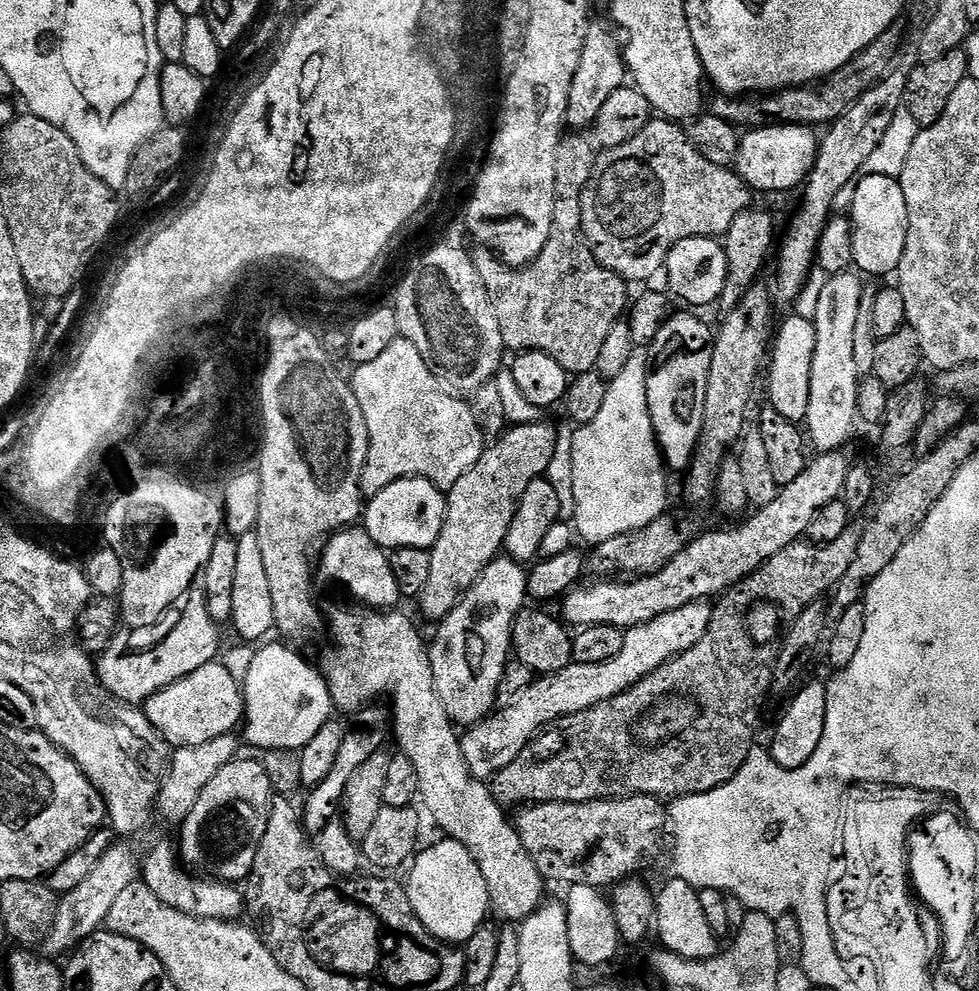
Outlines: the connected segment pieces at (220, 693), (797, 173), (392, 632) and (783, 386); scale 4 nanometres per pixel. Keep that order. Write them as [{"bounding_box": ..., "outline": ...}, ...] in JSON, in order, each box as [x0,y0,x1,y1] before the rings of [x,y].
[{"bounding_box":[142,662,245,749],"outline":[[[213,662],[194,670],[194,674],[158,690],[149,700],[144,701],[142,710],[148,721],[160,731],[162,738],[173,749],[202,746],[202,742],[214,742],[214,738],[233,735],[241,727],[245,719],[244,693],[241,681],[230,678],[230,670],[226,670],[223,663]]]},{"bounding_box":[735,124,819,192],"outline":[[[780,124],[778,127],[755,128],[742,137],[736,155],[735,171],[755,191],[786,192],[799,189],[812,172],[817,158],[819,137],[811,127],[801,124]]]},{"bounding_box":[322,606,545,922],"outline":[[[363,606],[352,607],[356,608],[342,608],[332,616],[330,614],[328,618],[334,648],[325,656],[322,672],[331,694],[333,707],[337,711],[354,714],[375,703],[377,701],[375,699],[382,697],[383,694],[390,694],[392,732],[394,738],[396,736],[398,740],[401,753],[410,758],[414,768],[418,770],[421,803],[424,802],[429,814],[443,831],[441,833],[466,846],[471,857],[478,863],[478,868],[486,881],[491,907],[510,919],[508,920],[510,922],[523,922],[543,904],[545,878],[534,865],[534,860],[526,853],[513,821],[509,817],[506,818],[507,811],[493,798],[491,787],[477,780],[466,766],[465,756],[461,752],[459,733],[438,696],[431,653],[426,647],[426,640],[424,644],[411,618],[400,613],[400,610],[380,611]]]},{"bounding_box":[766,314,816,422],"outline":[[[789,314],[784,321],[779,321],[770,345],[770,359],[766,364],[766,380],[768,376],[767,403],[782,418],[790,418],[797,422],[807,421],[810,406],[810,366],[814,362],[814,346],[816,345],[816,325],[811,320],[795,314]]]}]

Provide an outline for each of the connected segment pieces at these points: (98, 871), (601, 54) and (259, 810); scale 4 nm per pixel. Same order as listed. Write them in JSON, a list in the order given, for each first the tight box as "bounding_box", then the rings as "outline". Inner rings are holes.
[{"bounding_box":[42,843,142,958],"outline":[[[113,843],[112,847],[106,850],[106,854],[102,854],[98,866],[90,870],[90,875],[79,886],[74,886],[74,890],[60,896],[60,909],[54,918],[54,926],[42,945],[43,951],[49,957],[60,958],[56,956],[62,955],[63,952],[71,953],[79,948],[81,942],[88,936],[101,931],[105,927],[114,901],[122,894],[122,890],[126,890],[126,886],[137,883],[142,872],[142,860],[139,855],[136,857],[135,850],[128,844],[131,843]]]},{"bounding_box":[566,19,630,130],"outline":[[[593,19],[589,23],[586,42],[582,45],[582,59],[578,61],[574,82],[570,82],[570,102],[566,110],[566,124],[572,130],[591,129],[596,123],[599,112],[602,111],[606,98],[610,98],[614,90],[625,87],[630,76],[628,65],[624,63],[621,37],[619,35],[616,37],[612,33],[613,25],[607,19],[605,20]]]},{"bounding_box":[178,758,274,882],"outline":[[[237,758],[222,766],[206,790],[194,802],[194,810],[179,825],[180,840],[178,839],[178,855],[185,865],[193,873],[203,874],[205,877],[221,882],[244,882],[252,872],[254,866],[254,854],[258,854],[258,846],[262,842],[262,834],[266,830],[268,821],[268,809],[271,808],[274,799],[274,791],[267,777],[266,770],[260,764],[259,759],[243,760]]]}]

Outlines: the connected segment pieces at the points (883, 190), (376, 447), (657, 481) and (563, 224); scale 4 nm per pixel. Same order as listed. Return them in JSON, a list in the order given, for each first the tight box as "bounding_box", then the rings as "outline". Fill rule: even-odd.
[{"bounding_box":[850,176,910,277],"outline":[[[865,176],[855,188],[851,193],[852,212],[850,211],[854,238],[852,263],[865,277],[888,276],[891,272],[893,275],[899,269],[902,254],[906,254],[906,234],[910,226],[906,194],[902,194],[899,179],[894,176]]]},{"bounding_box":[350,338,486,497],"outline":[[[398,338],[394,342],[390,342],[390,347],[379,358],[374,358],[374,362],[355,365],[354,371],[356,373],[350,376],[350,383],[358,398],[358,406],[362,406],[362,418],[366,418],[366,430],[368,431],[368,462],[362,470],[360,479],[360,490],[365,497],[377,496],[379,492],[386,490],[386,486],[399,480],[429,480],[435,488],[447,490],[454,486],[454,482],[458,482],[458,478],[462,478],[462,474],[466,474],[466,470],[470,470],[470,466],[474,466],[474,462],[478,462],[478,458],[482,458],[486,447],[486,437],[474,420],[471,403],[441,384],[440,379],[430,370],[430,366],[426,366],[422,354],[418,354],[418,346],[414,346],[414,342]]]},{"bounding_box":[546,351,669,546],"outline":[[[633,351],[622,374],[618,374],[618,378],[609,383],[602,411],[591,422],[579,425],[575,429],[576,437],[573,436],[571,427],[561,427],[557,431],[554,458],[551,459],[546,478],[557,491],[560,520],[574,520],[575,535],[579,539],[581,536],[588,546],[607,542],[609,538],[618,538],[618,534],[630,534],[630,530],[638,530],[642,526],[650,526],[650,522],[663,516],[669,507],[669,473],[666,471],[664,453],[654,434],[650,406],[646,402],[649,363],[647,351]]]},{"bounding_box":[471,135,630,374],"outline":[[[565,135],[558,146],[552,233],[536,261],[525,268],[512,268],[486,247],[477,247],[477,252],[471,253],[476,272],[482,278],[486,294],[494,306],[505,349],[512,351],[513,348],[516,354],[545,352],[570,374],[595,369],[606,334],[621,323],[630,304],[629,297],[623,296],[625,285],[612,274],[605,275],[604,280],[604,292],[608,296],[564,296],[564,284],[582,283],[584,276],[580,272],[594,268],[592,252],[580,230],[580,199],[590,174],[594,174],[598,152],[593,141],[584,136],[587,135]]]}]

